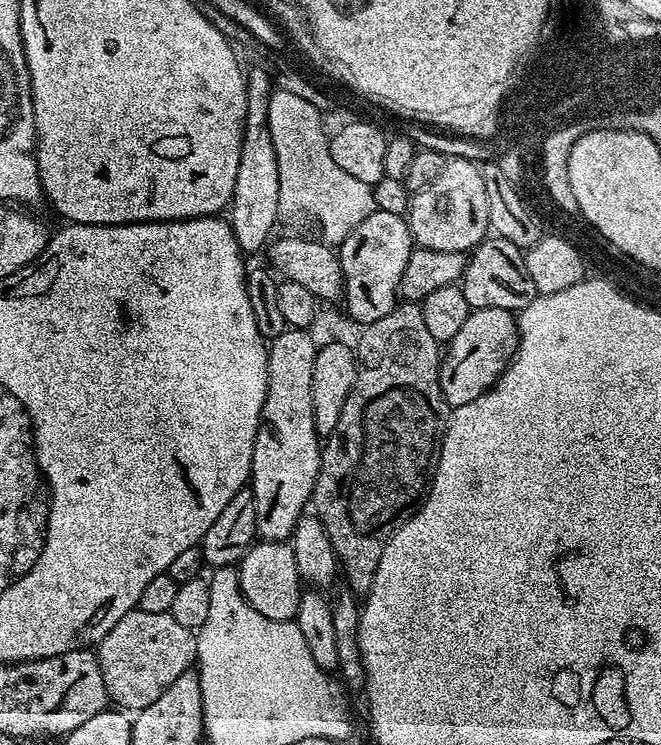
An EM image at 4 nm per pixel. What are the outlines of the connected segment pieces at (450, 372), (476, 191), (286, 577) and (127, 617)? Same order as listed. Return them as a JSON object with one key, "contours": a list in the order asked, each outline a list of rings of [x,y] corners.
{"contours":[[[[493,308],[471,309],[462,330],[446,344],[440,365],[440,385],[449,409],[466,406],[466,402],[474,402],[474,398],[489,392],[516,356],[518,345],[520,326],[513,313]]],[[[466,158],[449,159],[438,178],[411,197],[408,221],[419,247],[467,253],[479,245],[490,232],[489,199],[479,165]]],[[[266,539],[253,543],[240,560],[238,571],[240,592],[244,600],[258,610],[258,614],[266,614],[266,618],[271,620],[295,620],[302,581],[298,574],[298,562],[294,562],[291,543]]],[[[133,610],[118,618],[114,630],[94,648],[106,682],[109,701],[117,709],[135,714],[150,706],[178,678],[196,663],[196,632],[174,622],[171,612],[146,614]]]]}

